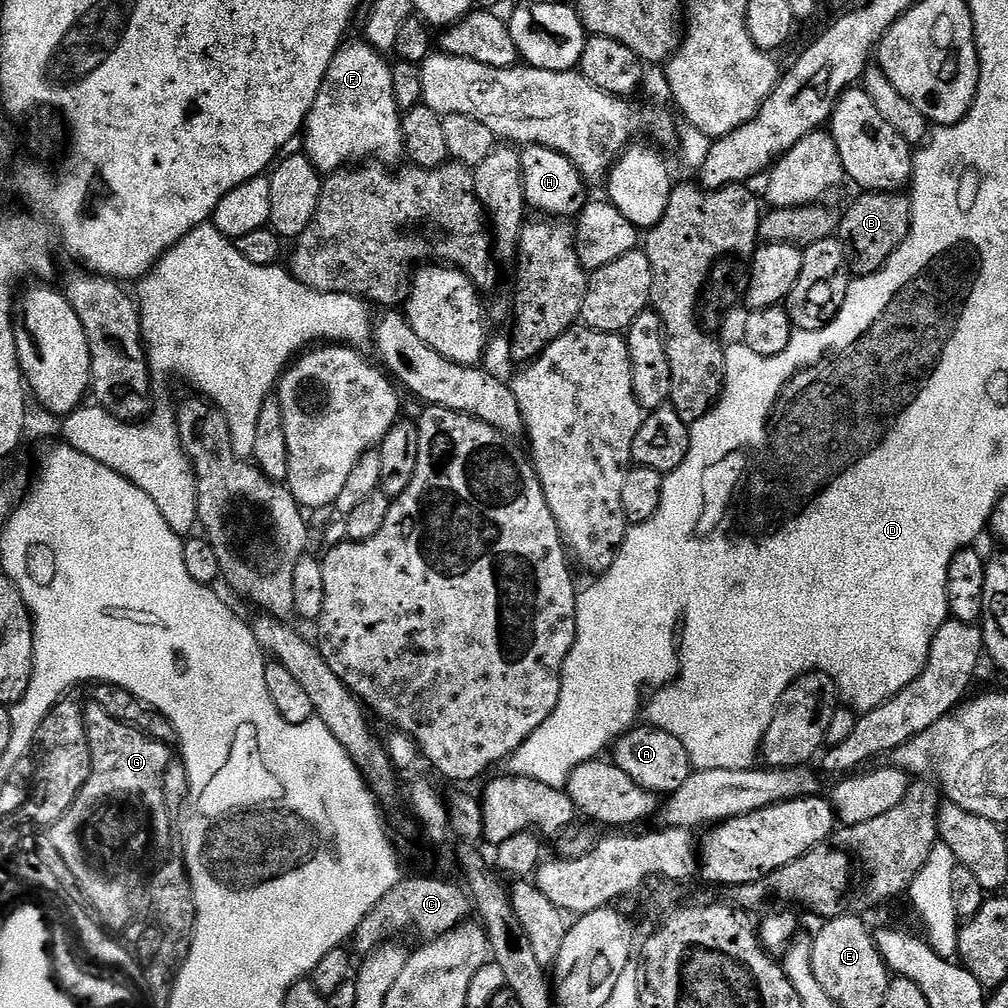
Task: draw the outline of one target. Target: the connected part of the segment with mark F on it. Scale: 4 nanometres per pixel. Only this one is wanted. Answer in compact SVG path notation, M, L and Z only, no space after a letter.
M364 40L345 43L331 60L302 132L305 155L322 174L331 174L352 161L370 157L381 158L386 164L401 159L402 108L396 98L394 74L385 60L383 53Z

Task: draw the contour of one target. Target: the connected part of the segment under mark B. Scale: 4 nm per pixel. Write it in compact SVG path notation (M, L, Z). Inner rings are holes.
M864 192L840 218L838 238L848 259L848 270L853 277L880 272L889 258L906 242L912 228L912 201L900 192Z

